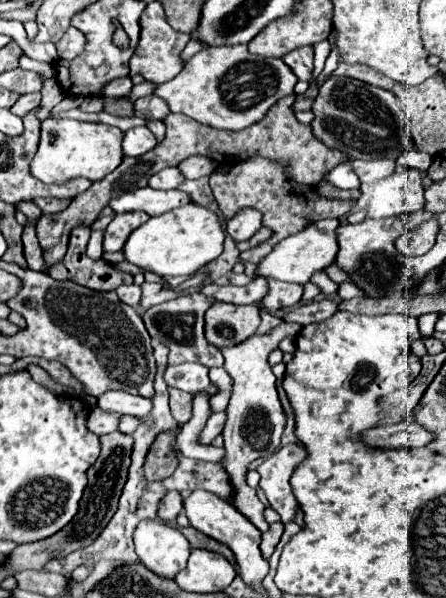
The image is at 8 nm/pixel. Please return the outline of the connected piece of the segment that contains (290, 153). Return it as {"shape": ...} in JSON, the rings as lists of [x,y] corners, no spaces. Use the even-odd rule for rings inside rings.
{"shape":[[[289,95],[287,99],[277,101],[259,123],[255,123],[253,127],[241,129],[241,131],[221,131],[221,129],[201,125],[195,119],[189,119],[185,115],[169,113],[163,119],[163,123],[167,127],[167,135],[161,145],[157,145],[155,149],[147,151],[141,157],[125,157],[121,161],[121,165],[115,171],[111,171],[105,179],[95,181],[85,193],[77,195],[77,199],[73,199],[65,211],[39,217],[35,229],[37,229],[37,239],[41,241],[43,259],[45,259],[43,273],[49,273],[49,267],[53,267],[55,263],[59,263],[65,257],[69,237],[75,227],[81,227],[81,225],[91,227],[99,219],[99,213],[109,205],[109,201],[113,197],[119,197],[121,193],[133,191],[137,187],[145,187],[151,175],[155,175],[163,167],[179,165],[183,159],[187,159],[191,155],[205,155],[223,167],[233,167],[233,165],[237,165],[245,159],[251,159],[251,157],[273,159],[273,161],[285,165],[287,173],[291,175],[293,181],[315,187],[321,181],[321,175],[325,175],[325,171],[337,167],[347,157],[341,151],[333,151],[333,149],[325,147],[319,139],[313,137],[309,125],[301,125],[295,119],[295,113],[291,111],[293,101],[295,101],[295,95]]]}

